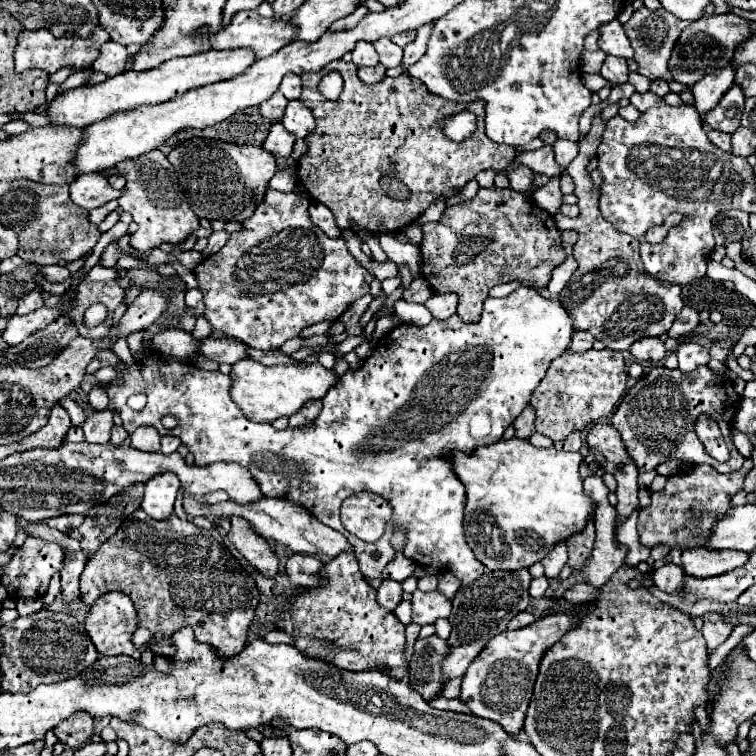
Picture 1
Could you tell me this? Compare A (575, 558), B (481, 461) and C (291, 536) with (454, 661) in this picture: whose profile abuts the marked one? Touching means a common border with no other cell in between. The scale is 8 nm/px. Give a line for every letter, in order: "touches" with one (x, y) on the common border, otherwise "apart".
A: apart
B: touches (507, 570)
C: apart

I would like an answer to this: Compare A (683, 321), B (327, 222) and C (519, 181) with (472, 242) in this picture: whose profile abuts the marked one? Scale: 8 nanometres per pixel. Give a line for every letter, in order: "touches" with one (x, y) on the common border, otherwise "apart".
A: apart
B: apart
C: touches (518, 191)

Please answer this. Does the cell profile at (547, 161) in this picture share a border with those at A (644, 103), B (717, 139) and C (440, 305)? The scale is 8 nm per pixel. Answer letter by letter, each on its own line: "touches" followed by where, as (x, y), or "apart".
A: apart
B: apart
C: apart

